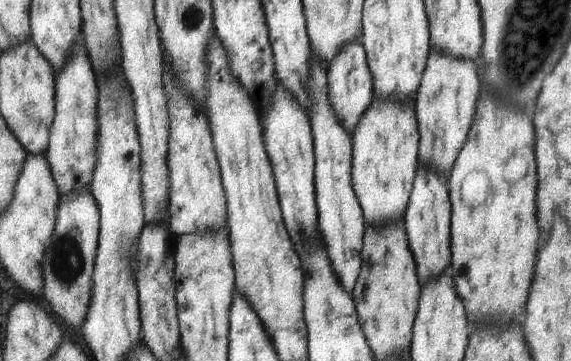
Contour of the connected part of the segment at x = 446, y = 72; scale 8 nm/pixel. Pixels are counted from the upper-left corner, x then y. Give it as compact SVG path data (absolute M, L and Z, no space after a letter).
M432 47L427 71L423 75L423 83L415 99L421 137L419 167L421 164L424 168L444 176L446 180L451 178L455 163L467 145L476 115L478 97L480 97L480 76L476 62L434 52Z

